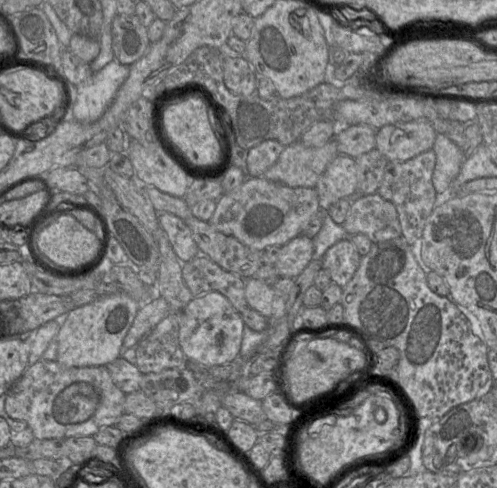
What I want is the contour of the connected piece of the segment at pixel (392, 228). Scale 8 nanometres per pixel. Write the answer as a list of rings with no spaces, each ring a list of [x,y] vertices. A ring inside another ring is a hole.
[[[377,193],[364,195],[351,202],[342,227],[349,236],[363,234],[373,243],[401,236],[395,206]]]

